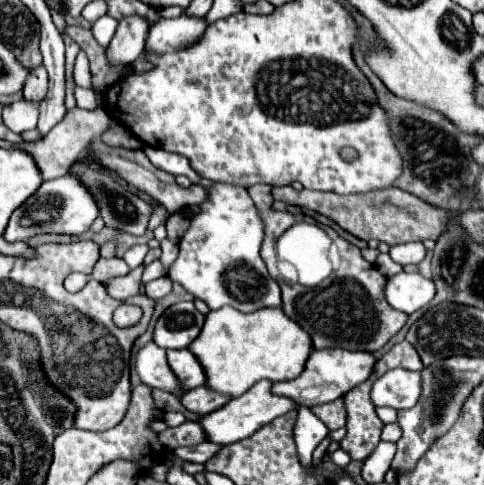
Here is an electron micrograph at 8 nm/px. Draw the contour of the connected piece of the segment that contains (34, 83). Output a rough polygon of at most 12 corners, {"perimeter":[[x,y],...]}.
{"perimeter":[[42,65],[28,75],[22,93],[42,101],[48,93],[48,73]]}

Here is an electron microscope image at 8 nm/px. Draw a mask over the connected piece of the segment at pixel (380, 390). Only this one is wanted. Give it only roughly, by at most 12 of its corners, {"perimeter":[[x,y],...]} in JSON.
{"perimeter":[[390,369],[370,393],[374,407],[410,409],[422,393],[418,371]]}

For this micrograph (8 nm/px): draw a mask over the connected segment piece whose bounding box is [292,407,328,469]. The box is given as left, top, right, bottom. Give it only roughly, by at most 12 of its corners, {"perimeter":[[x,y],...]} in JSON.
{"perimeter":[[300,407],[292,435],[300,463],[310,469],[312,453],[328,435]]}

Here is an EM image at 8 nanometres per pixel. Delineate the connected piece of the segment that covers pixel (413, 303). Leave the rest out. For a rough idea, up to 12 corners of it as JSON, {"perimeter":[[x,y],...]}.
{"perimeter":[[398,273],[384,289],[388,303],[406,315],[436,295],[432,279]]}

